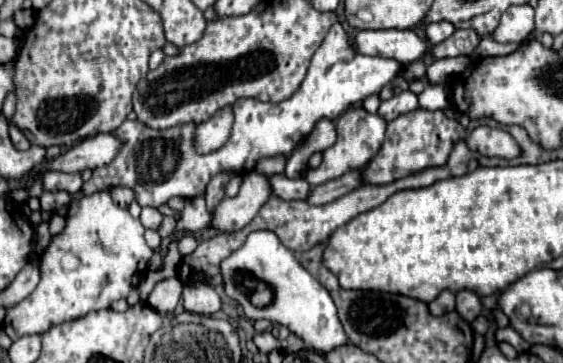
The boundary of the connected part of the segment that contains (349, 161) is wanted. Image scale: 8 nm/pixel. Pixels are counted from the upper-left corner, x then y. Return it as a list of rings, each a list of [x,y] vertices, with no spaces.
[[[363,107],[347,109],[335,121],[335,129],[337,129],[337,141],[335,141],[335,145],[331,145],[329,149],[323,151],[321,165],[317,169],[309,169],[307,175],[305,175],[305,179],[311,185],[321,185],[325,181],[331,181],[331,179],[341,177],[343,173],[347,173],[351,169],[365,167],[377,155],[377,151],[381,149],[381,143],[385,139],[385,125],[387,125],[385,119],[381,119],[379,115],[367,113]]]

